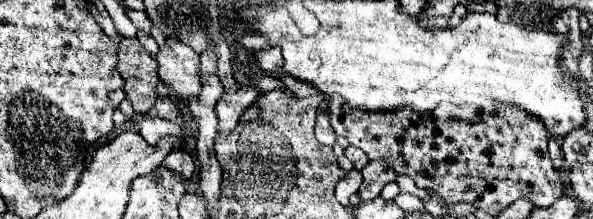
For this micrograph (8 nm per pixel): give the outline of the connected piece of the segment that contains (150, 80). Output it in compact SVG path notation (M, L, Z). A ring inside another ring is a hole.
M121 39L117 71L125 79L125 93L135 113L145 115L157 99L157 61L149 57L137 39Z

